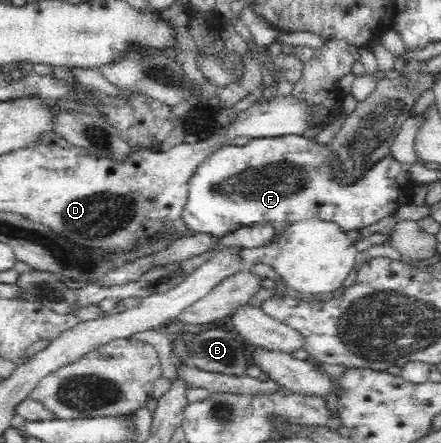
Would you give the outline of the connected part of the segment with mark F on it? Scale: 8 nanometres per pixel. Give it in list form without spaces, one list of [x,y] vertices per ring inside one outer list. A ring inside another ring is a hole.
[[[303,134],[253,138],[242,146],[234,143],[222,146],[210,158],[206,158],[206,162],[202,162],[190,177],[187,199],[181,212],[182,222],[189,234],[210,234],[212,237],[221,237],[241,226],[260,222],[269,222],[272,235],[280,236],[294,222],[314,219],[334,222],[340,230],[350,232],[374,224],[386,216],[393,216],[397,208],[412,202],[414,184],[406,168],[399,165],[394,157],[381,158],[368,170],[348,181],[340,179],[334,162],[336,153],[330,142],[320,143]]]

